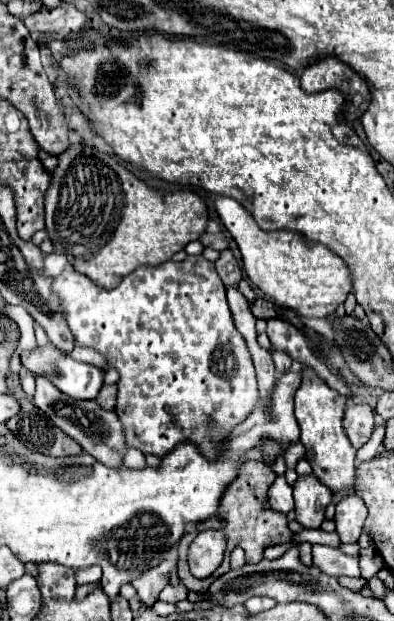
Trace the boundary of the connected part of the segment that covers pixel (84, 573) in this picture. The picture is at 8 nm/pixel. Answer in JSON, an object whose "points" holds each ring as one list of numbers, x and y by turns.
{"points":[[97,565,77,571,77,583,93,583,93,585,97,585,99,581,101,581,101,569]]}

